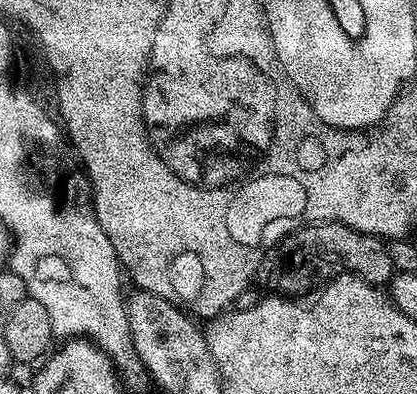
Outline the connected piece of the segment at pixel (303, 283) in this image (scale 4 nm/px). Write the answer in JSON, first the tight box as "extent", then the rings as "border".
{"extent":[278,222,396,294],"border":[[[336,222],[312,225],[288,236],[278,245],[279,252],[279,288],[283,294],[301,294],[318,276],[334,277],[336,274],[358,274],[363,280],[376,286],[383,286],[396,275],[391,261],[391,249],[380,237],[370,236],[364,232],[354,232],[352,228]]]}

